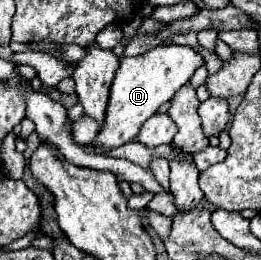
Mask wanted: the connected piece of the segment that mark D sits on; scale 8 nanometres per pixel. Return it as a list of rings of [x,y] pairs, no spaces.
[[[162,44],[158,48],[152,48],[150,52],[136,56],[136,58],[122,58],[120,68],[116,72],[116,78],[110,86],[108,106],[106,106],[106,118],[100,126],[98,138],[90,142],[88,146],[96,150],[114,150],[118,146],[124,146],[132,142],[142,124],[162,106],[166,104],[176,90],[180,90],[194,74],[198,66],[202,66],[204,60],[200,54],[196,54],[188,46],[174,46],[174,44]]]

